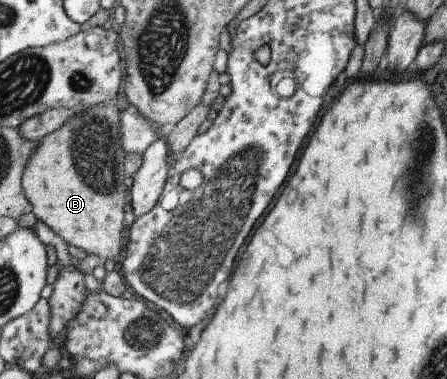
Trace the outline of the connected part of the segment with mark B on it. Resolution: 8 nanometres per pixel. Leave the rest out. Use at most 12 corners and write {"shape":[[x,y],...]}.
{"shape":[[113,101],[36,140],[35,218],[121,257],[128,190]]}

